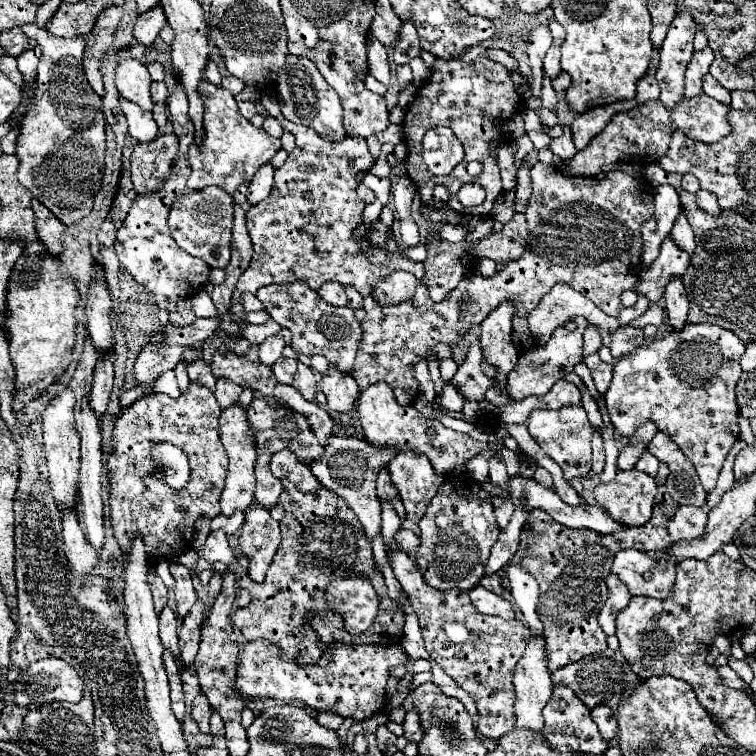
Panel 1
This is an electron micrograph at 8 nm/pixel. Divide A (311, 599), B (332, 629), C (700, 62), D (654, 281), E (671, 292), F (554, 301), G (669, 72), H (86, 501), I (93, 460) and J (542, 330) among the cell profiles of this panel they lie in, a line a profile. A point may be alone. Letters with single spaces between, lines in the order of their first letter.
A B
C
D
E
F J
G
H I

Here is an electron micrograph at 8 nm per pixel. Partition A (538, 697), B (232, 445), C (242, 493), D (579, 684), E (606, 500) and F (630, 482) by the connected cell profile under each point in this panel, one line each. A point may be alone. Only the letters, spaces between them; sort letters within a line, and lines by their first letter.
A
B C
D
E F

